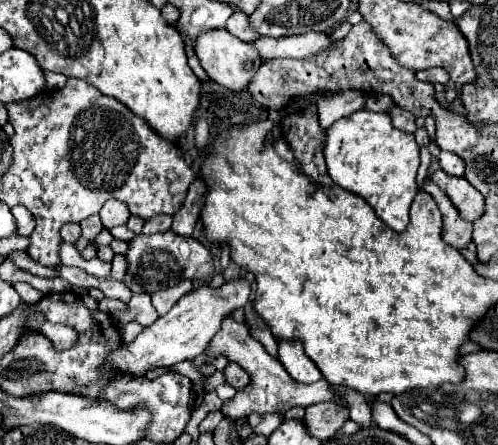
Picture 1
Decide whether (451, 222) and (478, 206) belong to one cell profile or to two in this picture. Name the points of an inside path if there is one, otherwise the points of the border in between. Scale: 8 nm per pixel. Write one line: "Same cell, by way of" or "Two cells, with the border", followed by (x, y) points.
Two cells, with the border (429, 178), (450, 198), (454, 207), (459, 211), (460, 217), (473, 222)

